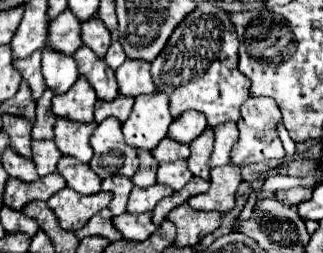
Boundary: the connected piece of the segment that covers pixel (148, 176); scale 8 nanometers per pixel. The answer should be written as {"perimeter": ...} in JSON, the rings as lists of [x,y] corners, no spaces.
{"perimeter":[[[139,149],[139,159],[141,159],[141,165],[139,165],[137,173],[133,175],[133,183],[137,187],[155,185],[157,183],[157,165],[159,165],[159,161],[145,149]]]}

